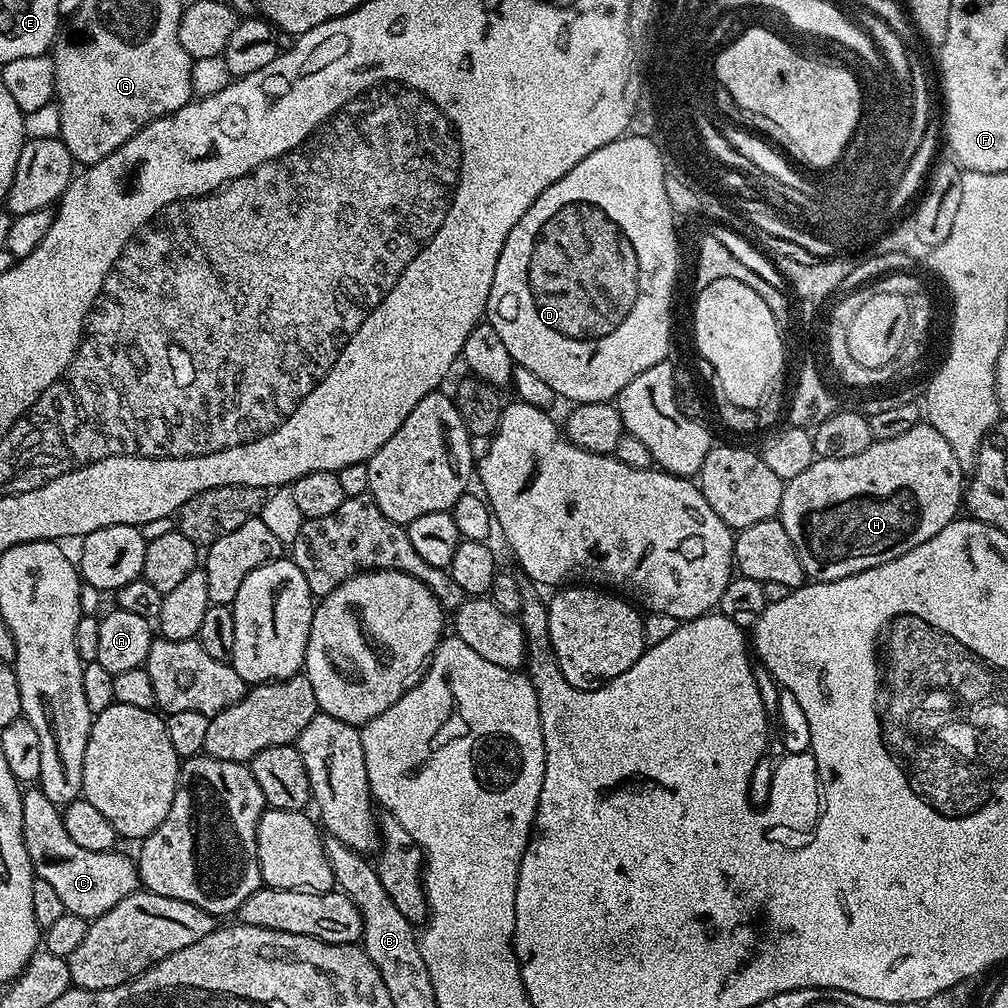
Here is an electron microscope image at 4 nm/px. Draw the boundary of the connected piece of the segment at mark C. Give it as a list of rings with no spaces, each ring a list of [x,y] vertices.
[[[39,787],[29,788],[32,789],[22,795],[22,838],[26,842],[26,854],[30,854],[33,873],[50,882],[58,898],[62,898],[65,912],[73,912],[91,922],[141,887],[138,864],[133,857],[131,860],[123,856],[120,850],[95,852],[78,846],[78,842],[66,834],[61,809],[52,804]]]

